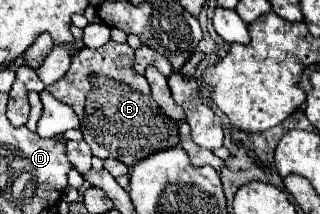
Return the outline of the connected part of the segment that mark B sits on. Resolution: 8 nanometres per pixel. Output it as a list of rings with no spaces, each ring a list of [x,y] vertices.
[[[113,40],[101,48],[81,48],[71,58],[67,74],[47,86],[49,94],[71,106],[79,116],[81,132],[93,156],[101,160],[117,158],[127,166],[179,144],[177,122],[165,116],[151,98],[145,76],[139,76],[131,66],[133,54],[135,50],[129,44],[117,44]]]

